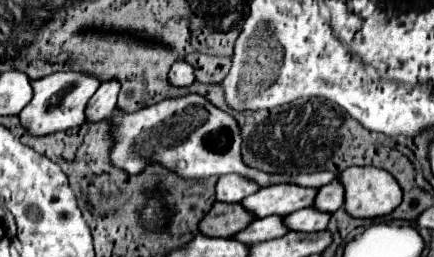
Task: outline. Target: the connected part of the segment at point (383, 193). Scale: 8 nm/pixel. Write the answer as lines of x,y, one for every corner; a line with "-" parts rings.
350,166
340,178
346,190
344,208
356,218
386,216
402,202
400,184
382,168

